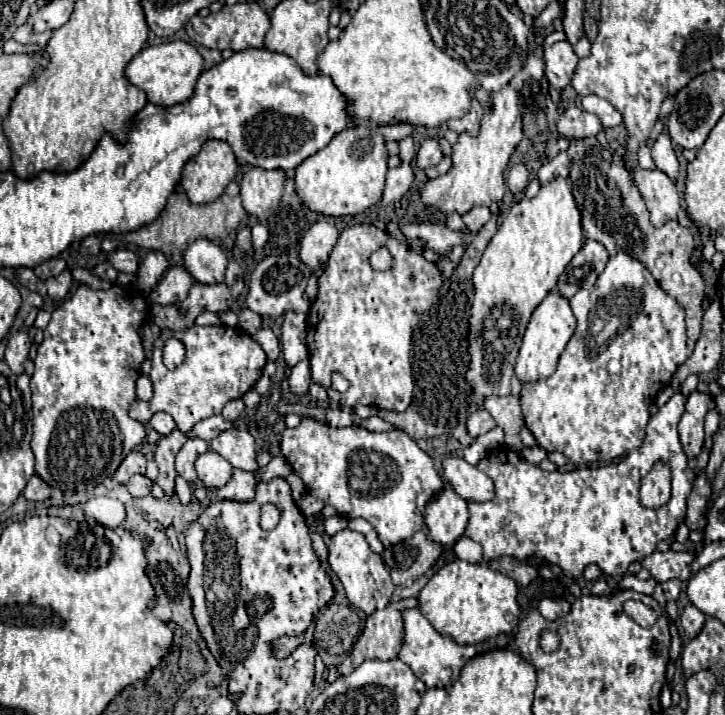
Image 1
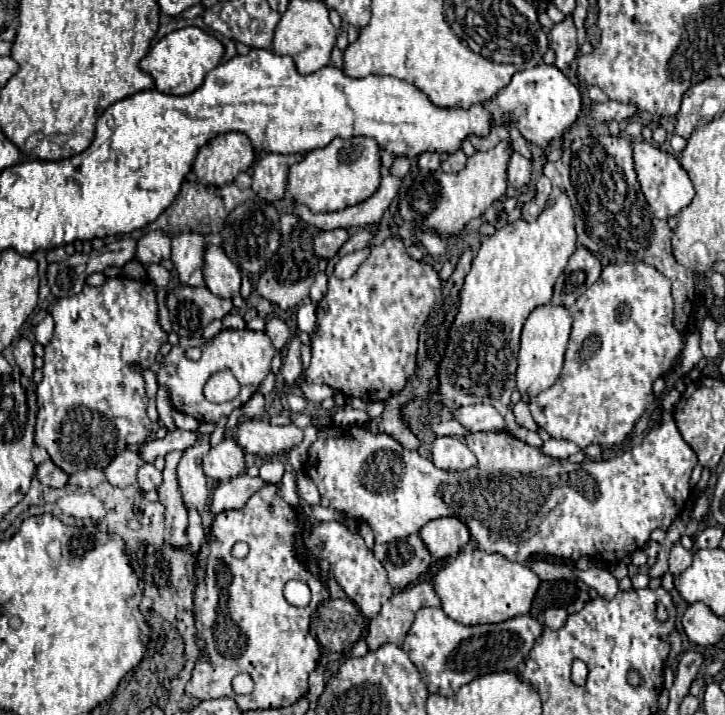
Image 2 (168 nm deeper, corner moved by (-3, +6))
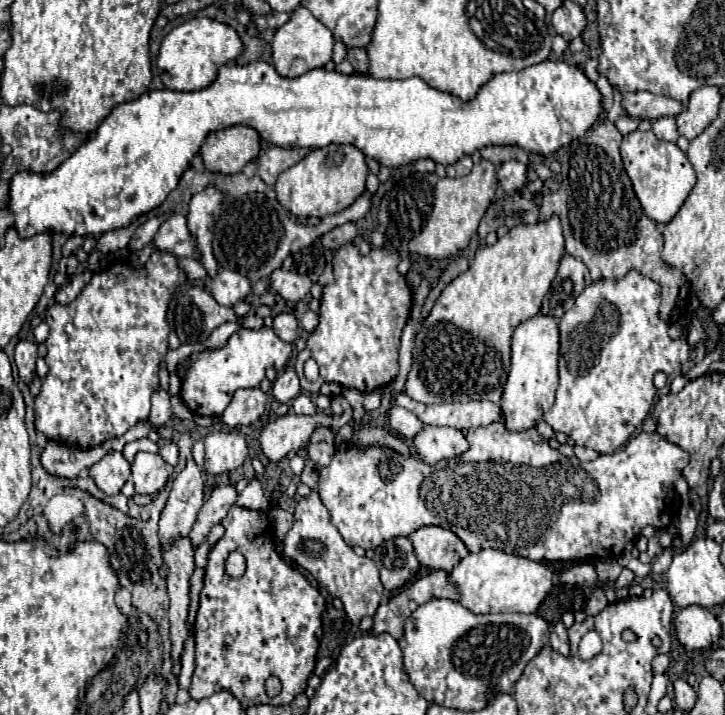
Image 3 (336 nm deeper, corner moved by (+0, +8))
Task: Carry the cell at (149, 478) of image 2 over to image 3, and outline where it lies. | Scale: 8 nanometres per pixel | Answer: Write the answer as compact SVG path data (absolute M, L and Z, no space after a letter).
M138 453L132 463L132 477L136 493L140 495L156 495L164 489L168 481L166 463L160 455L154 453Z

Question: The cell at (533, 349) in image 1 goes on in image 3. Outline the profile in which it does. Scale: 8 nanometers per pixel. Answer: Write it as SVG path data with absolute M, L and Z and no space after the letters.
M534 315L520 323L512 335L512 367L502 393L502 413L506 427L512 431L524 431L536 425L546 409L552 407L558 387L558 347L560 329L558 319L552 315Z

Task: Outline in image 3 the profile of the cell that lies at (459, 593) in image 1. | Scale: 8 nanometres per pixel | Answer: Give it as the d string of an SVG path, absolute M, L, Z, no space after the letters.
M496 549L468 553L450 573L448 581L458 589L458 603L474 615L486 613L534 613L552 589L552 571L544 563L530 561Z

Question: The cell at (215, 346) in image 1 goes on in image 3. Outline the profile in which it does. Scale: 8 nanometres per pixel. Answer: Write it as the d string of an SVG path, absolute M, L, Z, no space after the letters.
M270 327L238 329L224 347L192 353L188 357L190 365L182 379L180 397L192 413L218 417L232 401L232 395L236 389L258 387L260 381L264 379L264 371L268 367L276 367L276 371L282 371L290 355L292 355L292 345L280 341Z

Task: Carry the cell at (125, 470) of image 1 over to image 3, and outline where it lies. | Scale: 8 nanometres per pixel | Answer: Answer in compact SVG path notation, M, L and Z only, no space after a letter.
M108 453L96 465L90 467L90 473L96 485L106 493L114 495L120 493L122 485L130 479L130 463L124 459L122 453Z

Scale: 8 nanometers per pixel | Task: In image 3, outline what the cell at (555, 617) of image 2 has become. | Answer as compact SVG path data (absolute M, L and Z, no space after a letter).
M558 619L552 623L552 631L550 631L550 645L560 651L562 655L568 657L570 655L570 647L568 647L568 633L564 623Z

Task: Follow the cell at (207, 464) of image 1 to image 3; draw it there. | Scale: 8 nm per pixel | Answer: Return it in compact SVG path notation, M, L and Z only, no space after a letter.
M214 429L204 439L206 445L206 461L204 471L206 473L230 473L238 467L242 467L244 459L248 457L248 447L244 437L232 433L232 431L220 431Z

